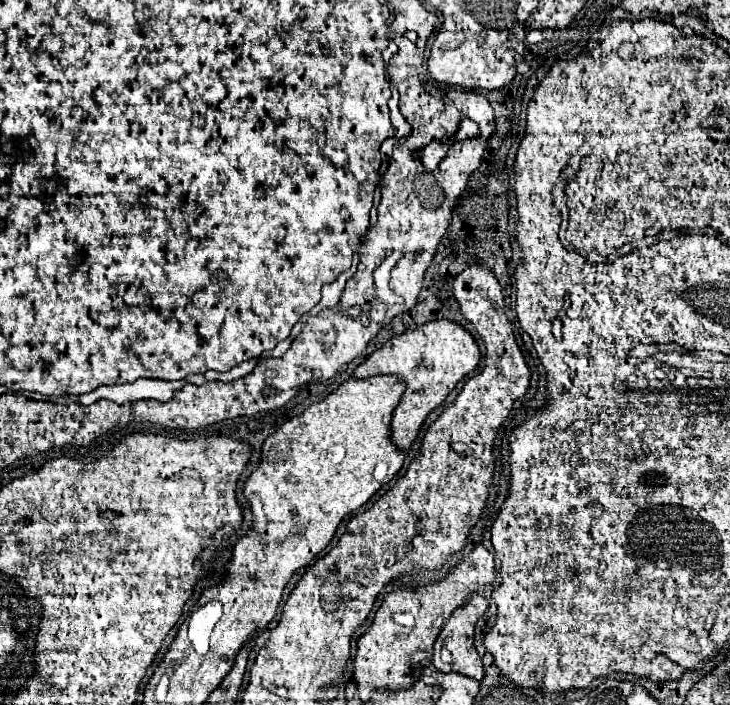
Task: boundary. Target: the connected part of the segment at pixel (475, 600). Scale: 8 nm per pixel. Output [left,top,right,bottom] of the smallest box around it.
[433,593,487,681]

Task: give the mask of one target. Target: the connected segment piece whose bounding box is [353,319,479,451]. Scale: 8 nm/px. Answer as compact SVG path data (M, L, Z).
M431 321L417 329L409 329L389 339L381 349L371 353L353 373L355 379L369 375L397 375L405 381L407 389L391 419L391 441L397 449L409 451L419 433L423 419L445 401L447 393L479 363L479 347L473 335L453 321Z

